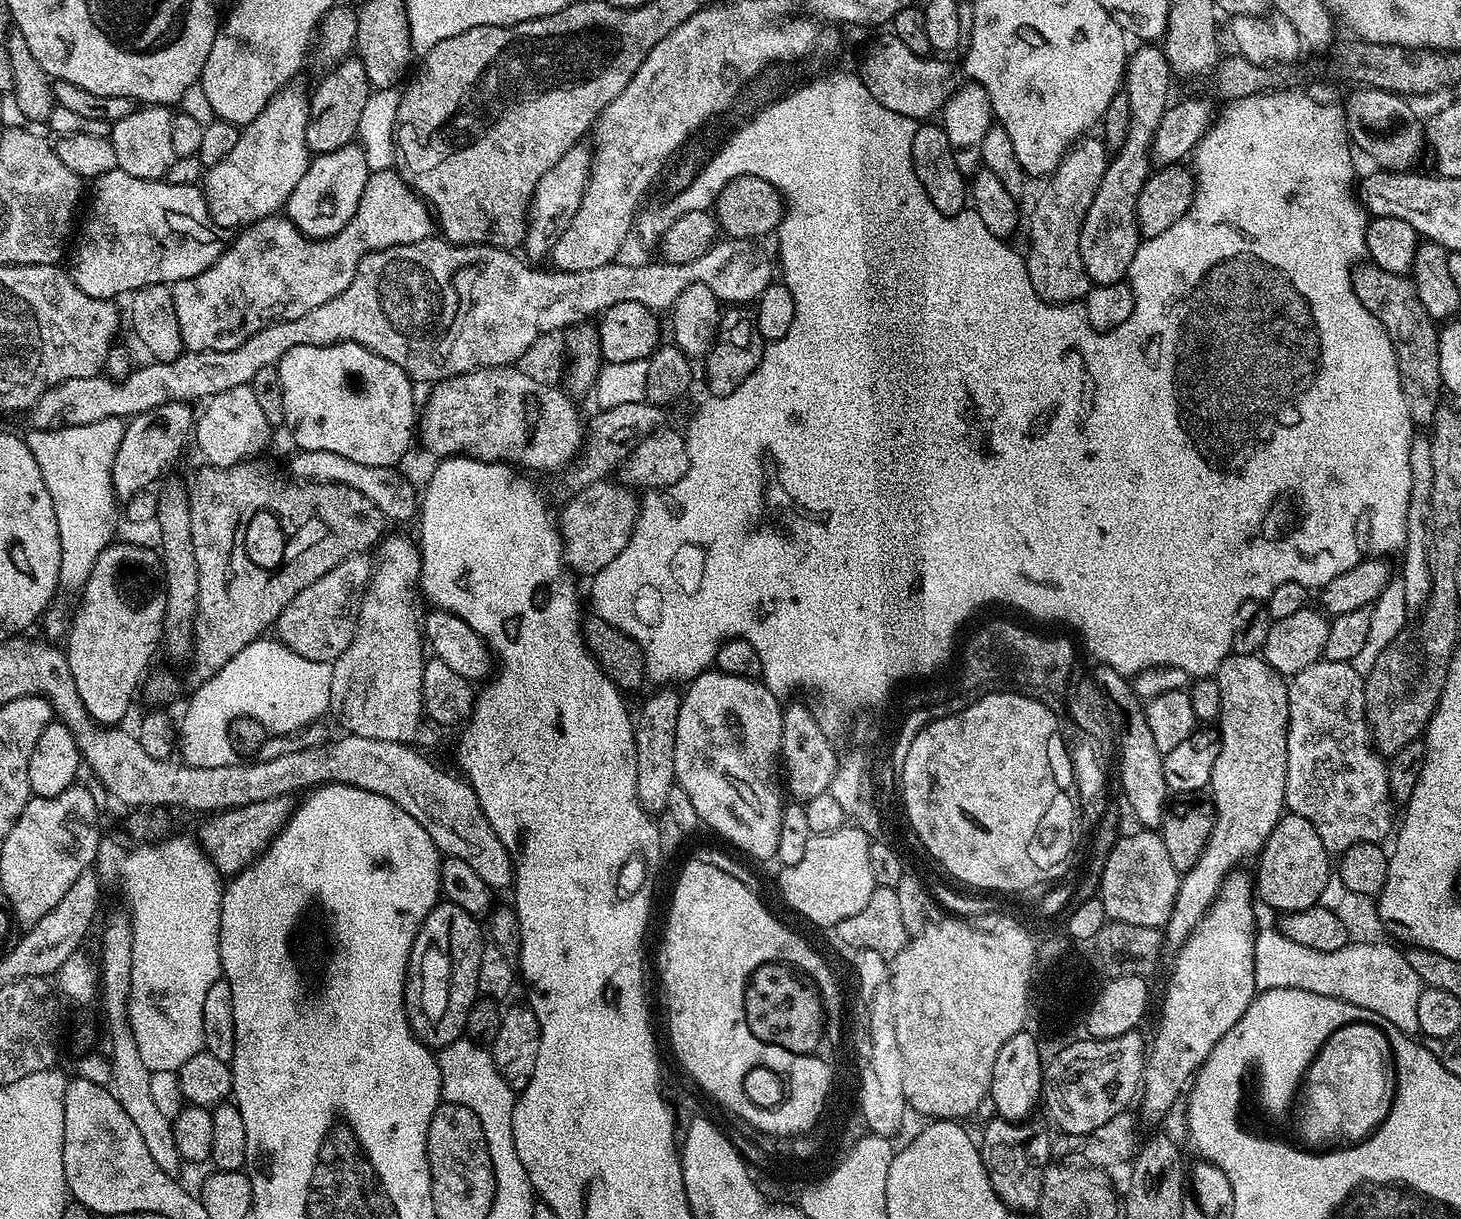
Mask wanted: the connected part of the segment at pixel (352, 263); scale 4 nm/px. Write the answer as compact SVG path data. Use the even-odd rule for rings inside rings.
M395 170L373 171L369 175L362 190L362 198L358 202L358 210L354 210L354 218L350 218L350 222L346 222L346 226L342 226L342 230L338 230L338 234L328 240L314 240L304 236L292 225L291 220L280 214L256 220L239 233L241 236L233 244L231 241L225 247L218 262L214 262L194 278L186 278L171 285L174 312L177 314L183 347L190 352L234 350L242 346L246 338L258 334L269 324L302 318L302 314L310 314L310 310L322 306L322 302L338 298L338 294L342 294L342 290L346 290L346 286L354 282L354 274L366 254L422 242L429 239L433 232L432 209Z

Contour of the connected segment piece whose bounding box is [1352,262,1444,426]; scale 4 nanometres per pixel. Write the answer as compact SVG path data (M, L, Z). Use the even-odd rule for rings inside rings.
M1366 262L1353 269L1352 289L1358 300L1362 302L1362 306L1378 318L1395 348L1399 381L1413 423L1418 426L1431 425L1444 398L1438 359L1439 329L1432 316L1426 312L1425 306L1419 301L1416 284L1411 277L1390 274L1389 271Z

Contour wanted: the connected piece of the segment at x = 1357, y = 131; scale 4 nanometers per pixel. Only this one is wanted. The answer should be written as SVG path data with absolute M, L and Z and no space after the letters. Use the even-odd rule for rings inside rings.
M1357 87L1356 92L1348 96L1348 101L1343 101L1344 125L1348 128L1351 143L1357 149L1360 148L1373 160L1375 167L1390 172L1407 172L1415 169L1420 160L1420 155L1426 152L1425 125L1422 120L1416 117L1416 112L1411 108L1405 97L1399 96L1396 92L1387 92L1377 88Z

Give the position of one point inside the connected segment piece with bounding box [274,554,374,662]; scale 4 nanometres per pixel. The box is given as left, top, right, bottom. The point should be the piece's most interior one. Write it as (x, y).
(319, 623)

